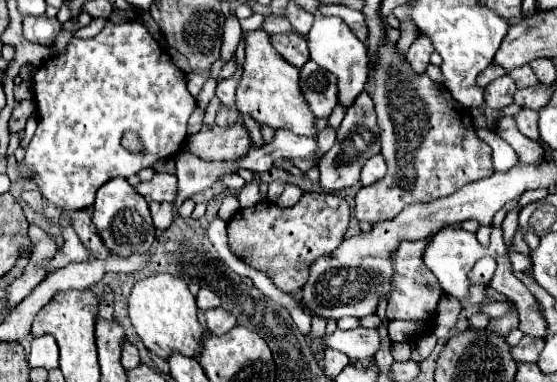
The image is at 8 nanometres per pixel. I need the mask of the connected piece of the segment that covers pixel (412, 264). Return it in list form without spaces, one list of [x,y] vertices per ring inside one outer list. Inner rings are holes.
[[[414,241],[414,243],[400,243],[398,251],[394,253],[394,269],[396,269],[396,281],[394,281],[394,289],[388,301],[388,309],[386,309],[386,317],[392,319],[410,319],[410,321],[422,321],[422,323],[430,323],[438,301],[442,297],[442,289],[434,277],[434,273],[420,261],[420,253],[424,251],[424,245],[428,241]]]

